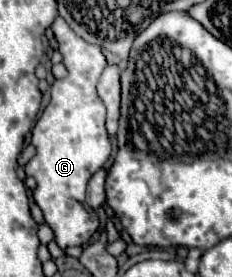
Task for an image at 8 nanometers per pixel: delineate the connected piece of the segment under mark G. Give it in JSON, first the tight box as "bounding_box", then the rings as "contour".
{"bounding_box":[25,17,111,249],"contour":[[[57,17],[51,29],[55,33],[55,39],[59,43],[59,53],[63,55],[63,63],[69,73],[65,79],[59,79],[51,85],[51,101],[33,127],[33,145],[37,147],[37,153],[25,165],[25,173],[35,177],[37,181],[37,189],[33,193],[35,203],[41,207],[47,225],[53,229],[55,241],[59,243],[61,249],[65,249],[75,245],[87,245],[87,241],[99,227],[97,213],[85,203],[85,189],[93,173],[97,173],[105,165],[105,161],[111,157],[111,141],[105,129],[105,105],[97,95],[97,81],[107,65],[107,59],[99,45],[91,45],[85,39],[81,39],[63,17]]]}

